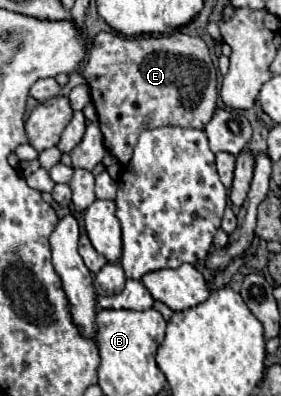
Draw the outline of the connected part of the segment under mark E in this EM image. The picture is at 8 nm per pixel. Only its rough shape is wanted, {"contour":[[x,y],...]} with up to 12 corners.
{"contour":[[99,32],[83,74],[105,146],[203,130],[217,70],[199,36]]}

